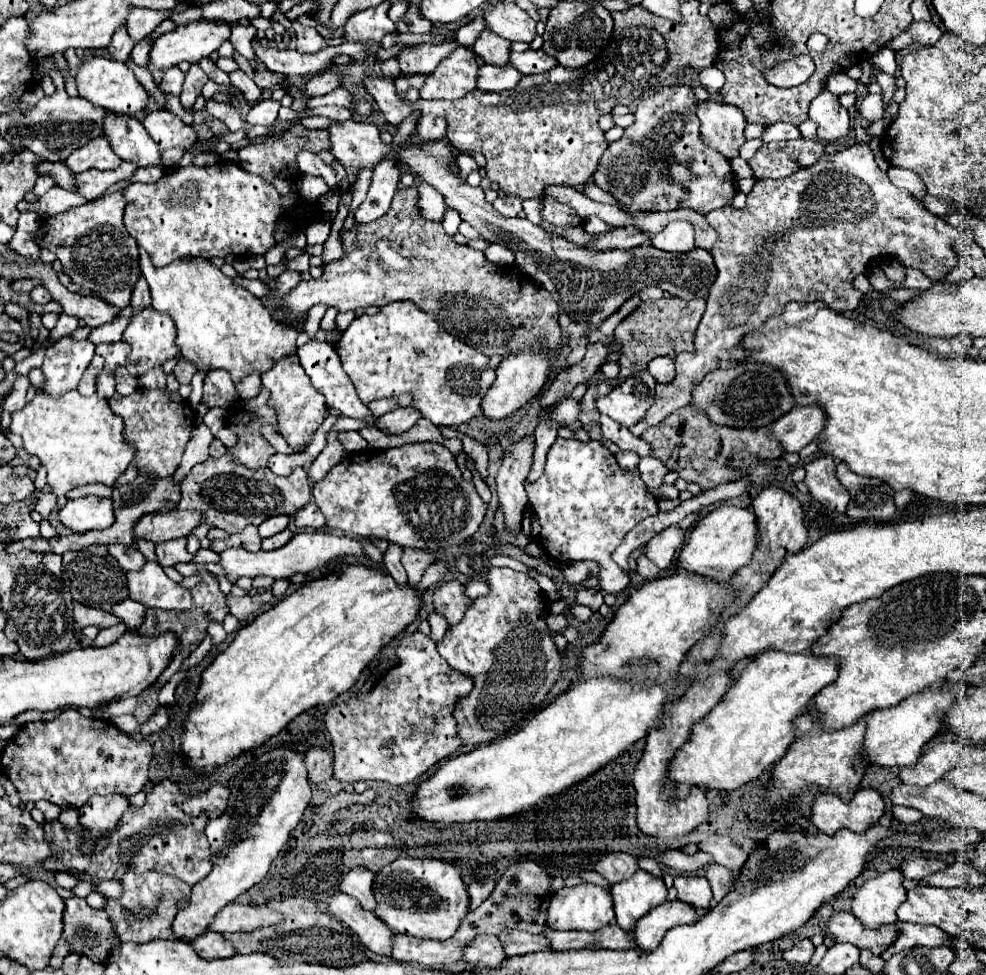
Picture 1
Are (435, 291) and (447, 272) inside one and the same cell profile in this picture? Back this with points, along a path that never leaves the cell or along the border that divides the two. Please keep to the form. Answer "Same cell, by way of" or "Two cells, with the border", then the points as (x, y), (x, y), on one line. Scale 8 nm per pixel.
Same cell, by way of (439, 281)

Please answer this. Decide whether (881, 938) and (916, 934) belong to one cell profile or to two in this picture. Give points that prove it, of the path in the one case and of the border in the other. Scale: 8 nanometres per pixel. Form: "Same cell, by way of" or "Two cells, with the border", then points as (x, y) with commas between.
Two cells, with the border (881, 956), (896, 941), (898, 929), (896, 928), (895, 924)

